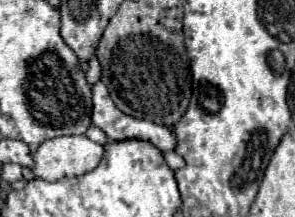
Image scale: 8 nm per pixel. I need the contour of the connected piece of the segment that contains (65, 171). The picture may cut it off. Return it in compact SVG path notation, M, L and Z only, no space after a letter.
M85 135L55 137L49 141L43 141L43 145L39 145L39 149L31 153L31 157L35 159L35 165L31 169L35 177L41 177L45 181L59 181L63 177L77 177L95 169L103 157L103 145L87 139Z

